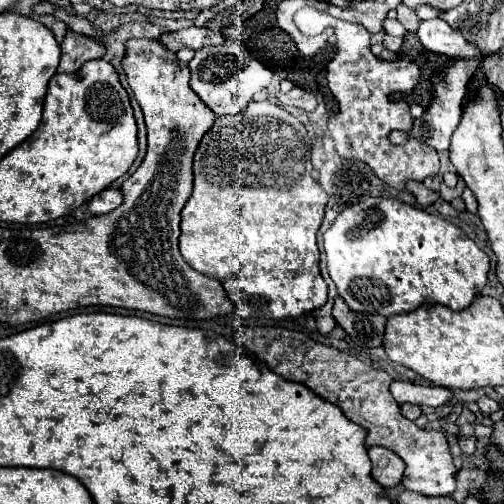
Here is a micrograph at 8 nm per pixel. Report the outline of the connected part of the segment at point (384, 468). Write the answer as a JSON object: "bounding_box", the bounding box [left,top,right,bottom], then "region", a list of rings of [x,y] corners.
{"bounding_box":[369,446,405,488],"region":[[[373,446],[369,450],[369,458],[373,462],[373,478],[383,484],[383,488],[391,488],[401,482],[401,476],[405,472],[405,462],[389,448]]]}

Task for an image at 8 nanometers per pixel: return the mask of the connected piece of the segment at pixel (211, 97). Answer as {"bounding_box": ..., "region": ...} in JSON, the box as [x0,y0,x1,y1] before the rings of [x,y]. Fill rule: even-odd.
{"bounding_box":[189,40,273,116],"region":[[[227,40],[221,46],[205,46],[197,50],[193,60],[189,62],[189,70],[191,88],[215,112],[215,116],[239,114],[255,94],[259,94],[273,82],[273,72],[259,60],[255,68],[255,58],[233,40]]]}

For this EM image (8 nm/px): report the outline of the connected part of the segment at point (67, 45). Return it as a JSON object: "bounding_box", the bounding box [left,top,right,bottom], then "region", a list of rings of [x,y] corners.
{"bounding_box":[57,30,107,72],"region":[[[67,30],[65,40],[61,44],[61,62],[59,62],[57,72],[75,72],[87,60],[103,58],[105,50],[107,48],[101,40],[77,34],[73,30]]]}

